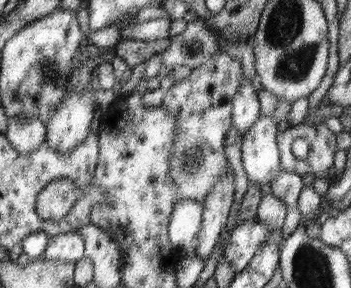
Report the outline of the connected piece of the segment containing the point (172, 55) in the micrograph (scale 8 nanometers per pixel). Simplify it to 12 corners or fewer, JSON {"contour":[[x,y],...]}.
{"contour":[[189,21],[148,59],[142,78],[159,78],[162,64],[197,68],[218,55],[203,21]]}

